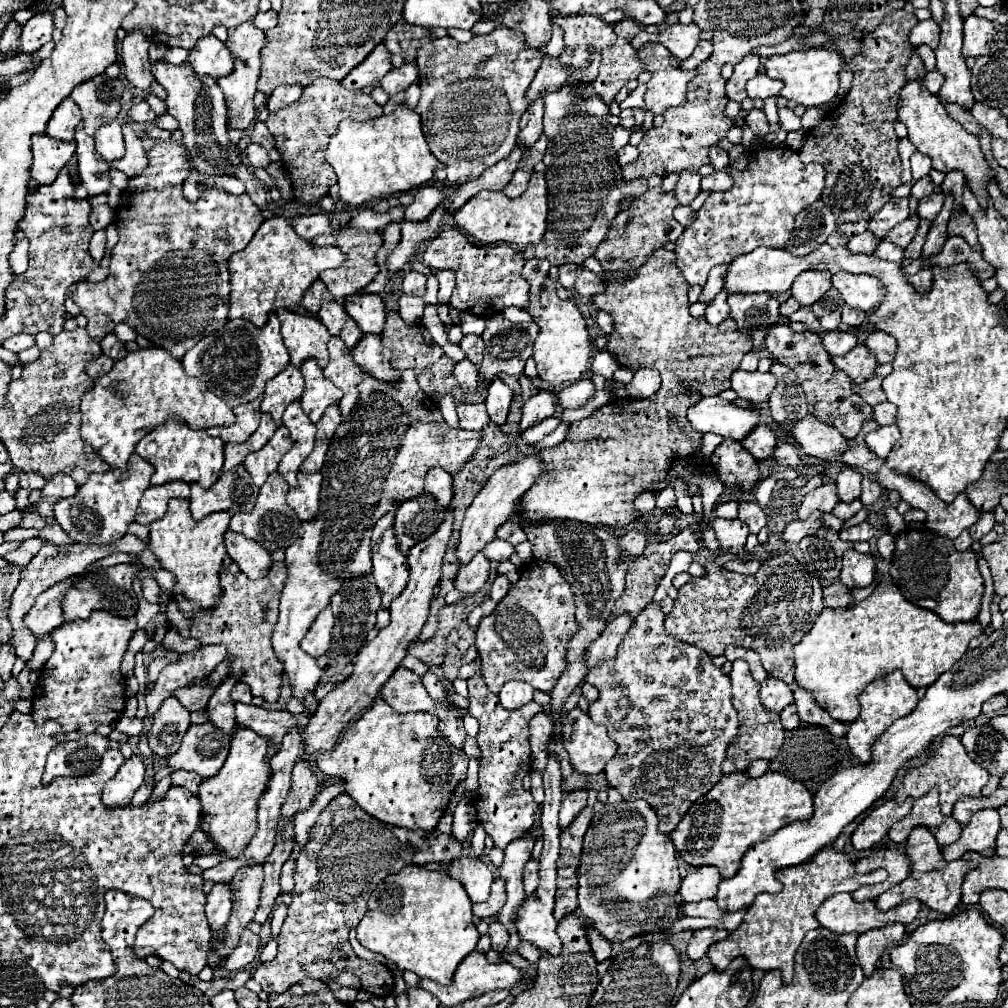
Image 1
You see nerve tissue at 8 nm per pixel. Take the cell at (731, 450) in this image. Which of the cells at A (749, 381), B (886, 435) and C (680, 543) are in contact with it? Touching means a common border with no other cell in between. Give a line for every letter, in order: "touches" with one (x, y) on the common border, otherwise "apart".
A: apart
B: apart
C: apart

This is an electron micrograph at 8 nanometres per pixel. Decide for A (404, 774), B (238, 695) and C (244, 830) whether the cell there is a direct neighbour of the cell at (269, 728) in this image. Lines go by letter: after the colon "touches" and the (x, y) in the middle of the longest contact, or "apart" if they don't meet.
A: apart
B: touches (247, 703)
C: touches (260, 735)

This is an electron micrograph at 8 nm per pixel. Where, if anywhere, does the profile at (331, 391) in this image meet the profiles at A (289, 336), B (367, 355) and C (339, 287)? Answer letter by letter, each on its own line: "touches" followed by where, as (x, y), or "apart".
A: touches (314, 359)
B: apart
C: apart

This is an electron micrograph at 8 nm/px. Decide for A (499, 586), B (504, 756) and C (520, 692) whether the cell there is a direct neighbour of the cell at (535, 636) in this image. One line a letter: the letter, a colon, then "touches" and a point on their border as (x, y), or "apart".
A: touches (505, 595)
B: touches (486, 684)
C: touches (518, 679)

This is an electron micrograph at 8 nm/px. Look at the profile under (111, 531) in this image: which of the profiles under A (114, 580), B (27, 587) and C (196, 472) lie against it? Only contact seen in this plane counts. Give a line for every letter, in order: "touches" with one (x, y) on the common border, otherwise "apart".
A: apart
B: touches (101, 544)
C: touches (147, 462)

